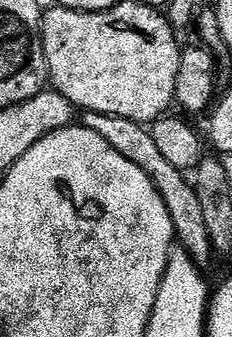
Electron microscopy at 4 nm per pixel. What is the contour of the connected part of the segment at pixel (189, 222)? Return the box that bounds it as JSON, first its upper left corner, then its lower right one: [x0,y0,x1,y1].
[80,111,214,267]

